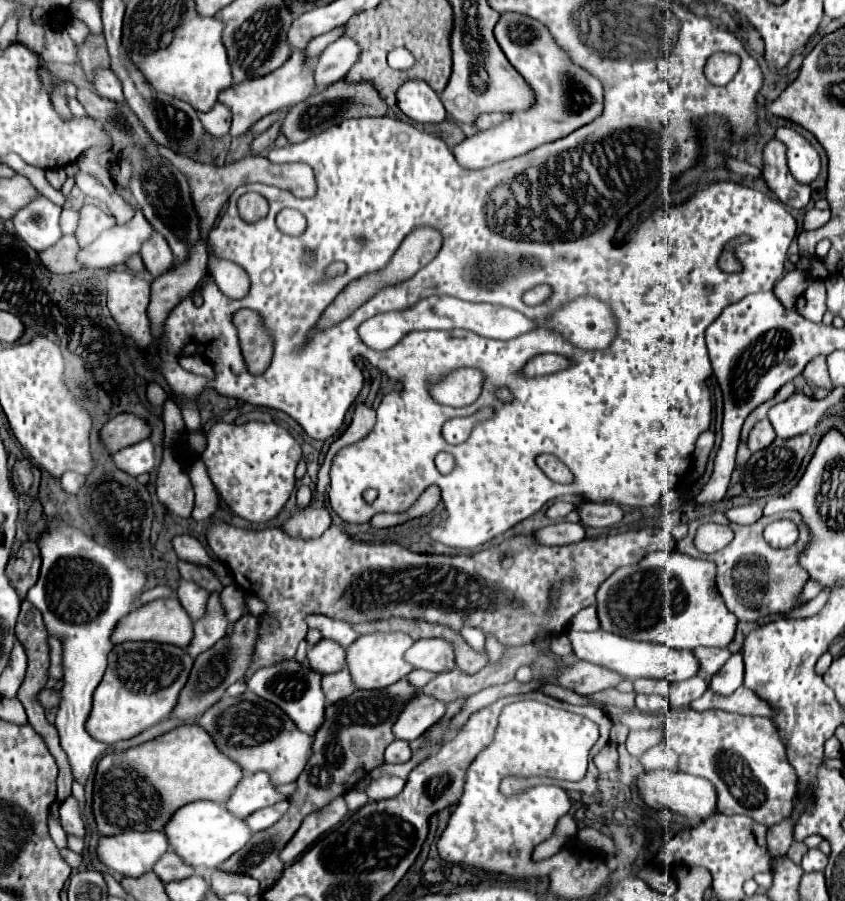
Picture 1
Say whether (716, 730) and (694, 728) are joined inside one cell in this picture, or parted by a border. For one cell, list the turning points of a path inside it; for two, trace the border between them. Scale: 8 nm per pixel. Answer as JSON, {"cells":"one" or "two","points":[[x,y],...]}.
{"cells":"one","points":[[704,732]]}

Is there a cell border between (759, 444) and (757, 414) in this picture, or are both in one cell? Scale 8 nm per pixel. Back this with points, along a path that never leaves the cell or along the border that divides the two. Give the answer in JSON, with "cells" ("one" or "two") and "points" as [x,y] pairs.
{"cells":"two","points":[[746,441],[748,435],[751,433],[751,430],[753,429],[753,426],[755,426],[755,424],[759,422],[759,420],[768,417]]}

